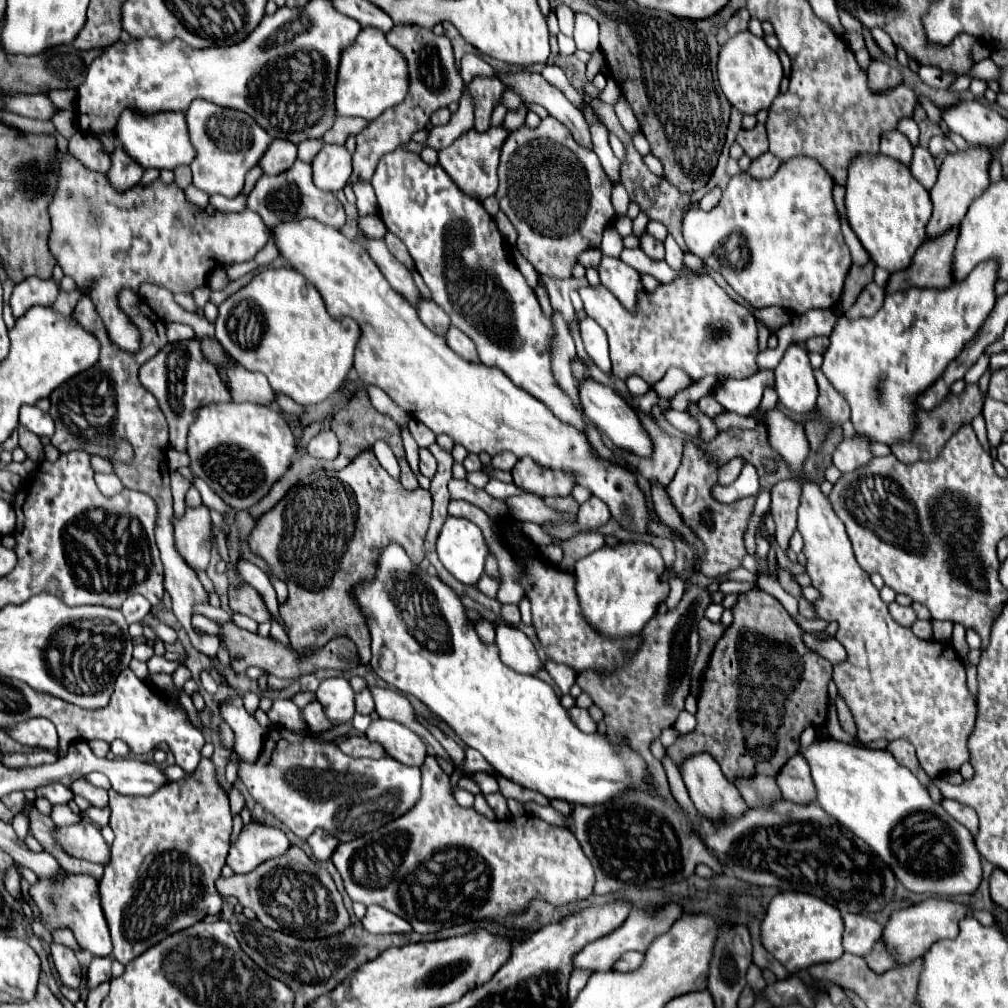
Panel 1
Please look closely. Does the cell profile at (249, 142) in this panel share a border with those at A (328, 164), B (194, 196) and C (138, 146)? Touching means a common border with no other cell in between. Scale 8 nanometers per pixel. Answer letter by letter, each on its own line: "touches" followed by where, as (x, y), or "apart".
A: apart
B: touches (200, 189)
C: touches (190, 138)

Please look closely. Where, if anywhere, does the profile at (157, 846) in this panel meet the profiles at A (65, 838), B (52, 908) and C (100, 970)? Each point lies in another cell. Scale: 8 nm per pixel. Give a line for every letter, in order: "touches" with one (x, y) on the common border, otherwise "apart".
A: touches (111, 857)
B: touches (105, 918)
C: touches (111, 966)

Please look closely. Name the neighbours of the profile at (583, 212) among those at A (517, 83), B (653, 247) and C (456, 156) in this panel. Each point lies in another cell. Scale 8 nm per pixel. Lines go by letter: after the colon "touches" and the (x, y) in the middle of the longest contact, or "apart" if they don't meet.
A: touches (570, 132)
B: apart
C: touches (497, 178)

